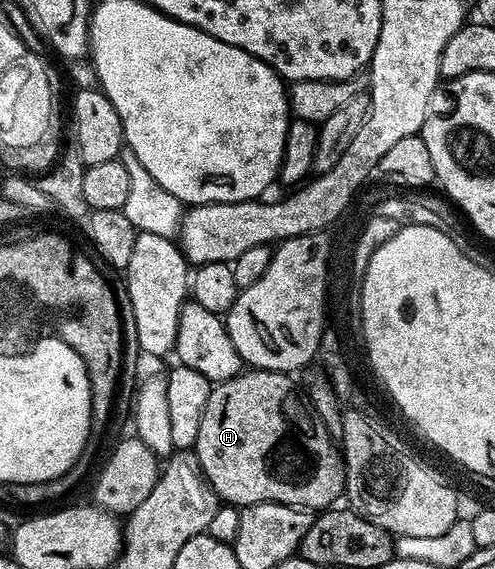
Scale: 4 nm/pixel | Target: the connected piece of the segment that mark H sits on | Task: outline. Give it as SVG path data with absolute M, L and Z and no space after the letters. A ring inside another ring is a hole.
M252 367L212 387L194 446L199 468L227 506L281 503L327 510L345 492L340 445L326 432L286 372Z

